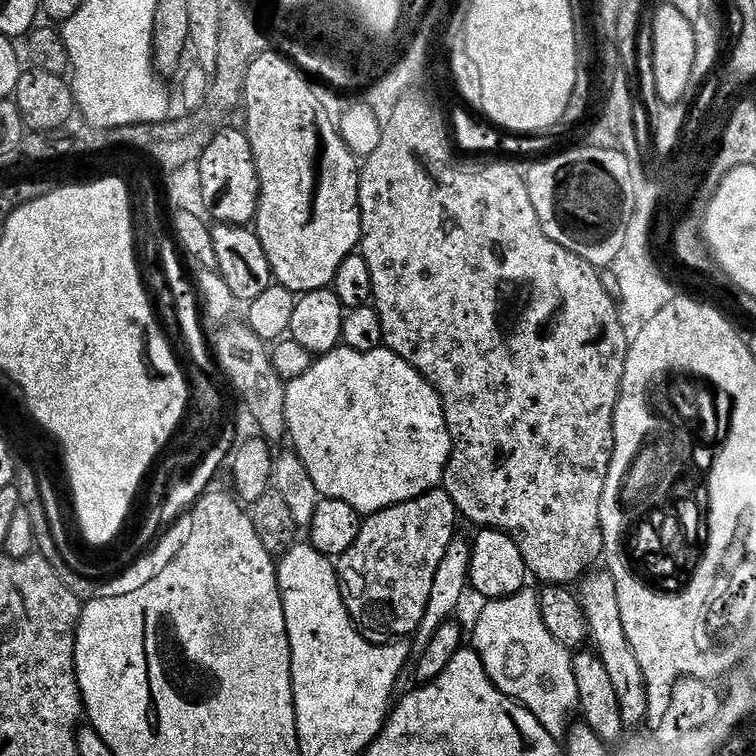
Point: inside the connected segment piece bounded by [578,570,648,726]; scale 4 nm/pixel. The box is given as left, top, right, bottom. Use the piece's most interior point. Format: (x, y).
(598, 593)

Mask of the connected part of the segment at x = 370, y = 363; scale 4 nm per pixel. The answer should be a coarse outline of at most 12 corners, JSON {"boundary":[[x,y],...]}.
{"boundary":[[390,349],[287,381],[323,499],[371,514],[441,487],[444,404]]}

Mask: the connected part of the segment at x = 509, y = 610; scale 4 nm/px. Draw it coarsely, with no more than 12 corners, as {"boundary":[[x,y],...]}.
{"boundary":[[540,592],[483,605],[471,647],[490,682],[563,741],[573,653]]}

